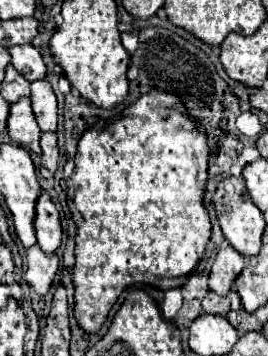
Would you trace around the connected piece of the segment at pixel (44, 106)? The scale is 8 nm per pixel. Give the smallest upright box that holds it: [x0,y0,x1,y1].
[31,78,57,132]

